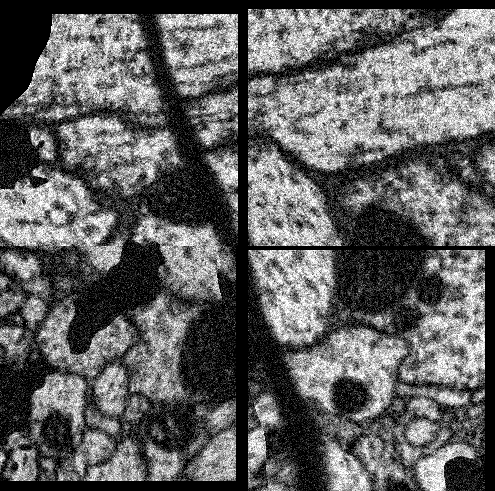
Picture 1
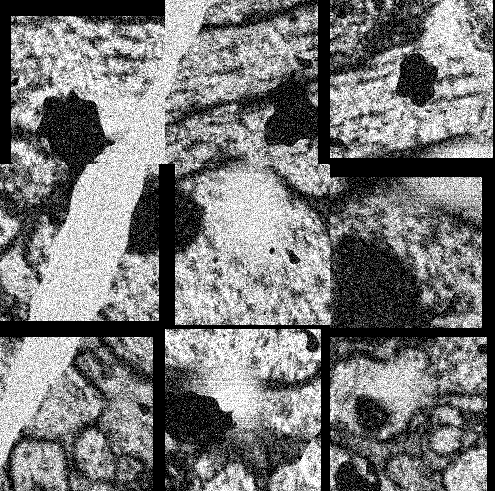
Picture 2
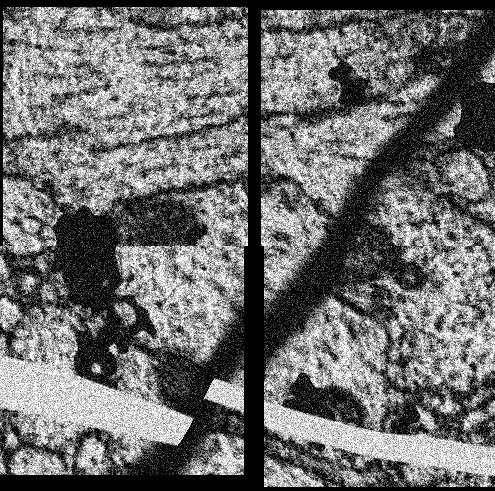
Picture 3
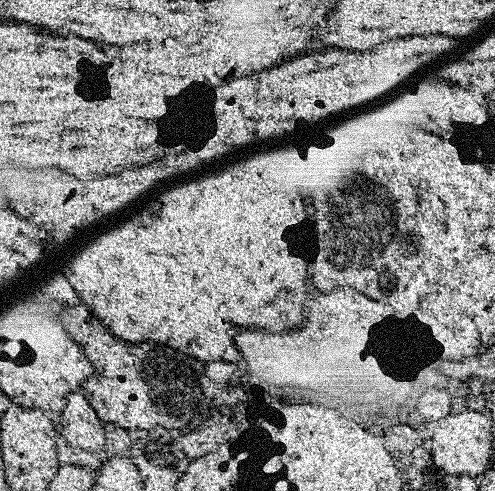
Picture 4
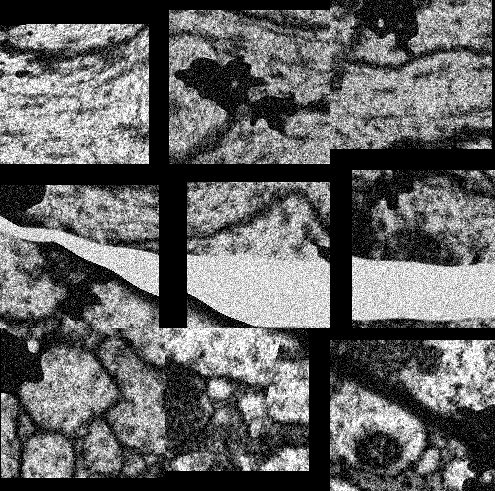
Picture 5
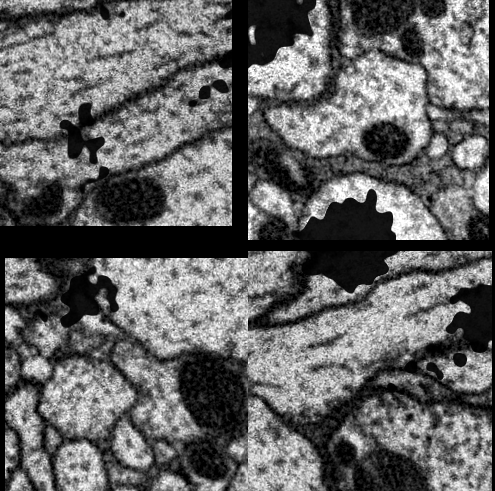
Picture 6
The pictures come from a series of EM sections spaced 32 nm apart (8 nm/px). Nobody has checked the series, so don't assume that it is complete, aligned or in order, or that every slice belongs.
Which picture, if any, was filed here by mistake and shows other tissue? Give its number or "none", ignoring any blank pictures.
none

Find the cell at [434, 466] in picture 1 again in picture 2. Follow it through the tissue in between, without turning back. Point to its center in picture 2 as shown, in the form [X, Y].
[476, 479]

